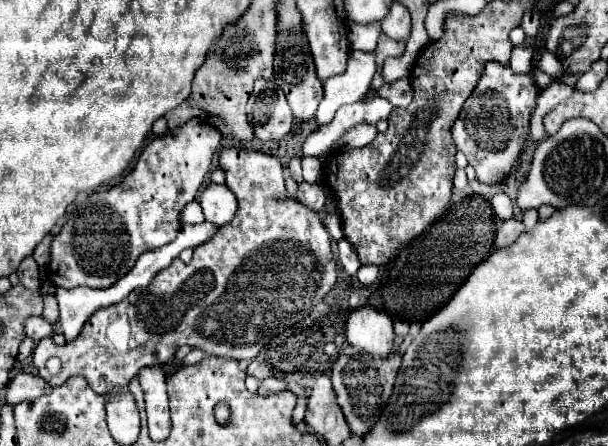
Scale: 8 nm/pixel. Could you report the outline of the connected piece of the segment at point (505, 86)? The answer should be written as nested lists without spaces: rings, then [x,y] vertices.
[[[500,63],[486,65],[476,89],[466,99],[456,123],[452,125],[456,149],[468,157],[468,163],[476,169],[478,181],[496,183],[510,173],[526,145],[530,133],[530,115],[534,107],[536,83],[530,75],[516,75],[510,67]]]

